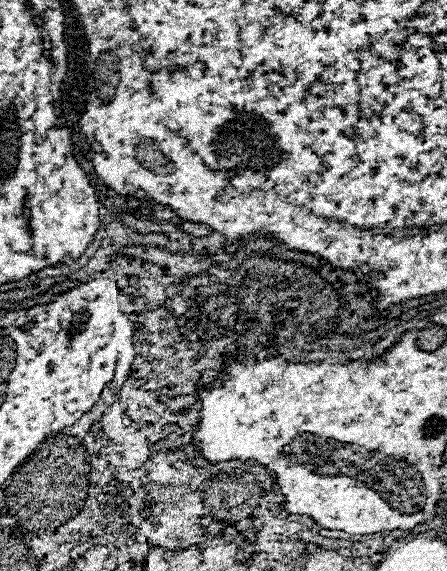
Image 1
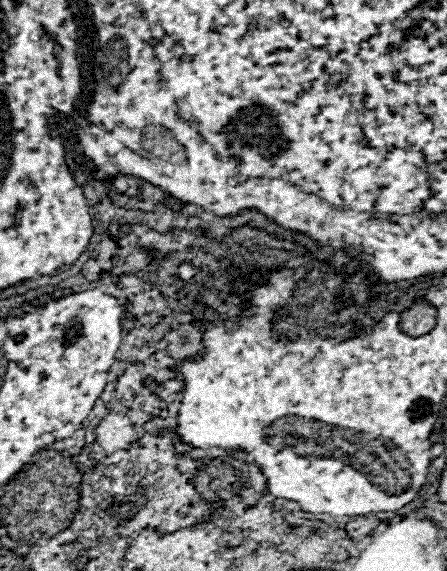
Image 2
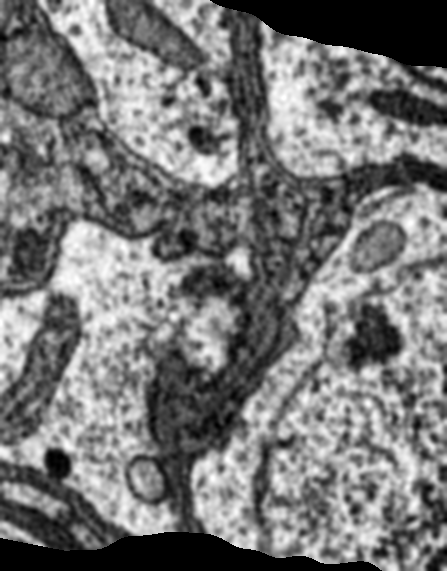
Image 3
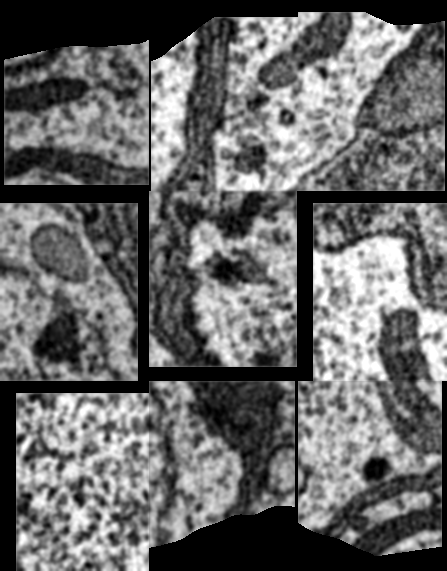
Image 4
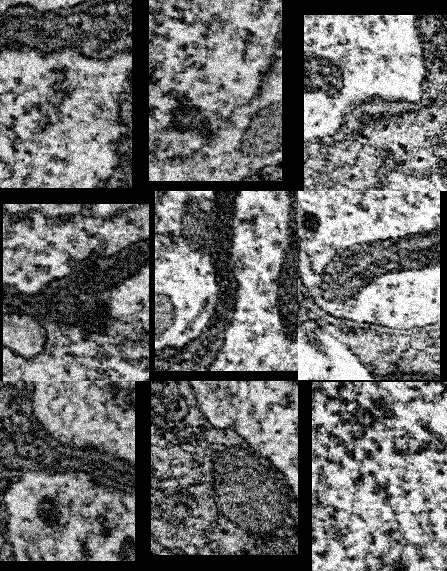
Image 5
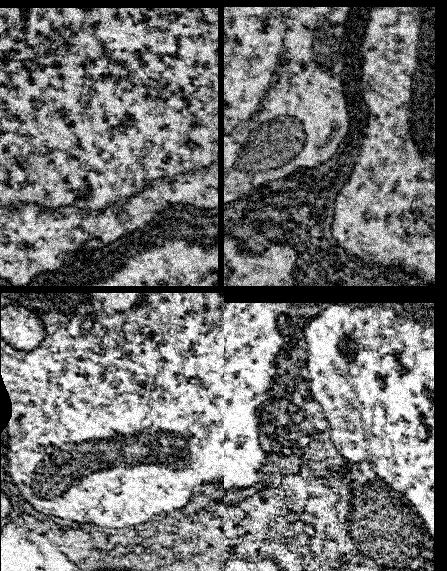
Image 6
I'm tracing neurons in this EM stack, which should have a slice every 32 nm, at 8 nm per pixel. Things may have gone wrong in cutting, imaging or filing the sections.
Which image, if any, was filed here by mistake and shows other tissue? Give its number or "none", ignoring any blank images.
none

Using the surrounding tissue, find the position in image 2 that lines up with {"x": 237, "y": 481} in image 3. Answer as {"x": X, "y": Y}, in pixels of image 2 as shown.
{"x": 421, "y": 236}

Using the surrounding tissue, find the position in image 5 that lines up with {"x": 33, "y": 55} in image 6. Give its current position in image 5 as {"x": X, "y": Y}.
{"x": 350, "y": 428}

